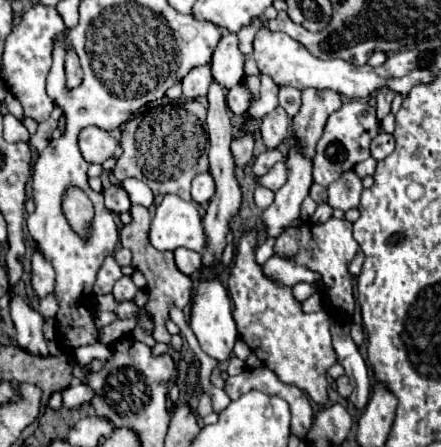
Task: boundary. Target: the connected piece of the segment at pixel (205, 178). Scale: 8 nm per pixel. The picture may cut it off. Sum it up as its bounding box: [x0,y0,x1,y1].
[191,172,215,204]

